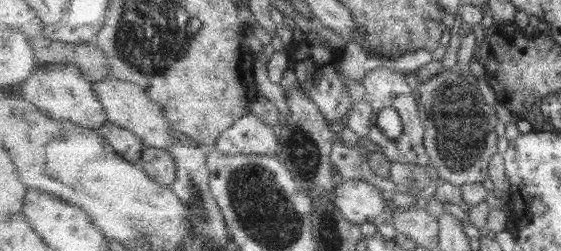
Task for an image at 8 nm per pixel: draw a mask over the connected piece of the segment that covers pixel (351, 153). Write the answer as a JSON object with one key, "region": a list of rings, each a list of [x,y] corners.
{"region":[[[335,142],[331,159],[339,180],[365,180],[381,188],[386,194],[396,190],[396,182],[378,176],[356,148],[347,148]]]}

